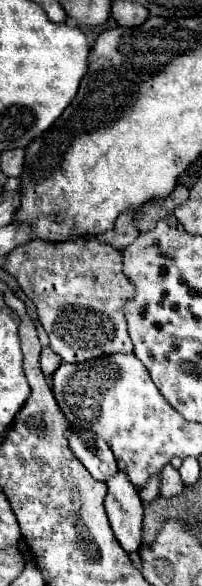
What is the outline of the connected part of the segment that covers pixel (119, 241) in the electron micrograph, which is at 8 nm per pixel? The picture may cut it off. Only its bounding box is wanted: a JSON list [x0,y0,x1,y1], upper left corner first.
[97,210,139,250]

